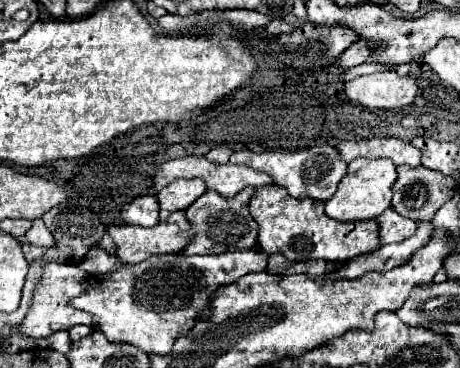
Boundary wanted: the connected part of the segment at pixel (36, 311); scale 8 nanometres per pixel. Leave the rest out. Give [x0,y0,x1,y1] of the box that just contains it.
[17,262,93,338]

